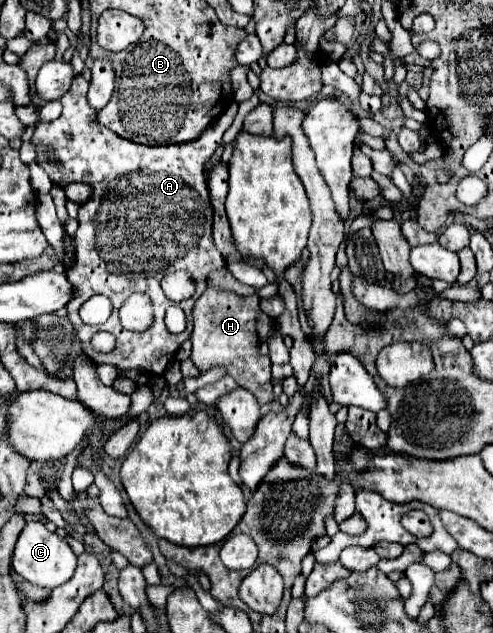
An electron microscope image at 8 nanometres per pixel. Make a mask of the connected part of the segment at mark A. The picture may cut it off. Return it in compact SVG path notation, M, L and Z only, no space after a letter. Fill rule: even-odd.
M75 78L71 90L59 98L63 106L61 116L53 122L37 124L31 140L37 150L43 144L49 144L55 150L61 170L49 166L43 156L37 158L53 184L63 186L69 182L87 182L95 188L93 196L79 208L77 216L79 230L73 236L75 262L67 270L67 278L73 286L73 296L67 302L67 318L73 324L83 352L95 364L109 364L119 370L135 368L159 376L175 356L181 342L191 336L191 308L205 290L207 274L223 266L223 258L213 246L211 236L213 208L209 192L205 190L205 164L221 144L225 130L235 120L237 104L233 102L197 140L167 146L143 146L117 136L97 122L97 112L85 98L87 86L89 82L85 78ZM129 240L135 240L135 244L129 246ZM167 270L183 270L195 278L195 294L181 302L181 308L187 314L187 328L181 334L167 332L163 322L165 310L175 304L159 286ZM135 292L145 292L151 298L155 310L153 324L141 334L119 332L119 308ZM93 294L105 294L113 304L111 318L101 326L89 326L79 318L81 304ZM97 330L115 334L117 346L113 352L99 354L91 348L91 336Z

